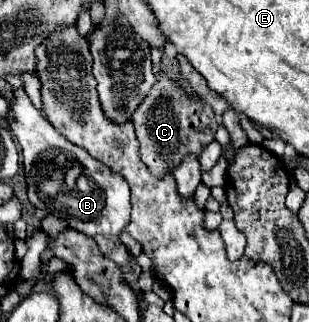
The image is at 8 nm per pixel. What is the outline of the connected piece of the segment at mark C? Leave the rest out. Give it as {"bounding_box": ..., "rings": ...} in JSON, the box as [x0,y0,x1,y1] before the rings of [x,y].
{"bounding_box":[133,74,219,178],"rings":[[[157,74],[155,86],[139,104],[133,116],[133,124],[141,144],[141,158],[157,178],[173,172],[187,154],[201,156],[203,148],[215,140],[215,132],[219,128],[219,120],[211,106],[205,106],[199,102],[199,98],[189,96],[183,92],[183,88],[177,88],[171,80],[163,78],[163,74]]]}

